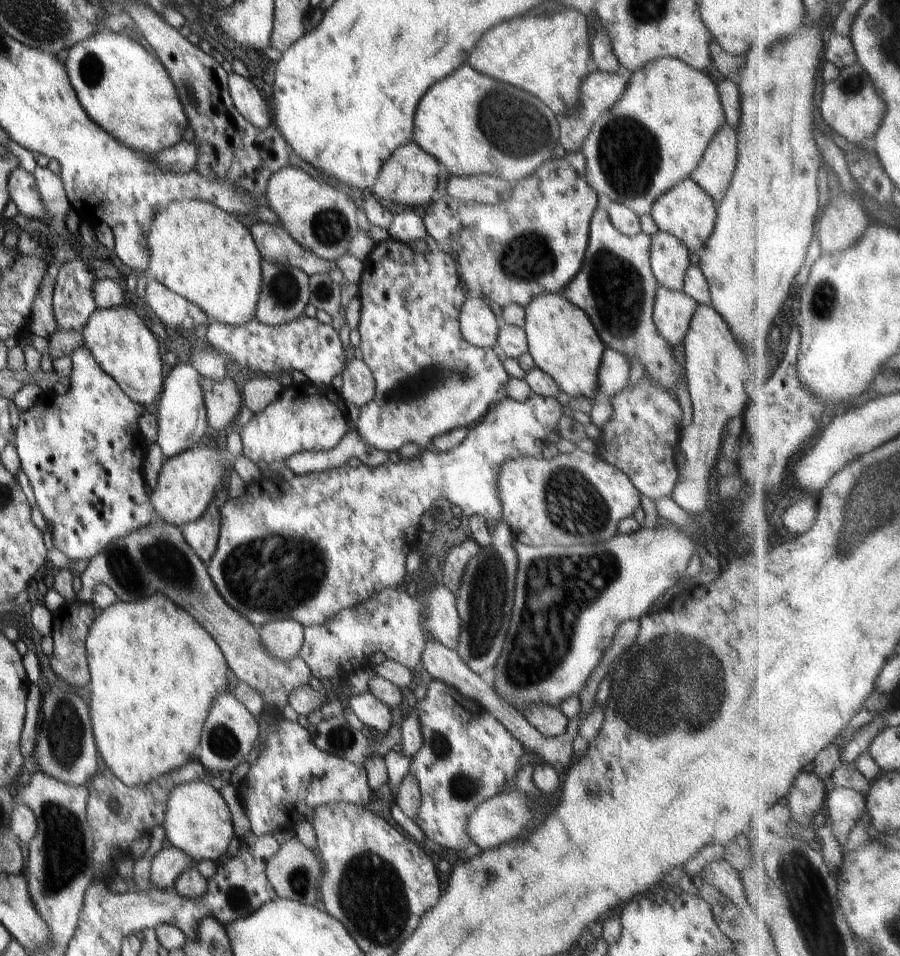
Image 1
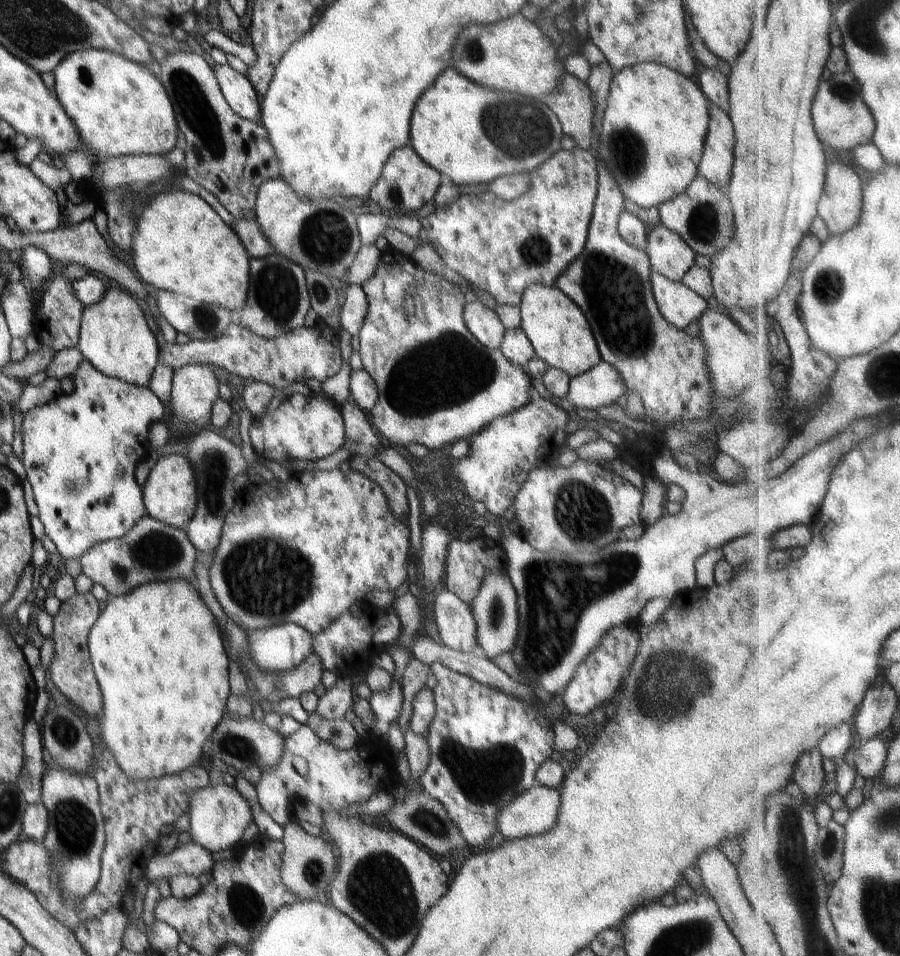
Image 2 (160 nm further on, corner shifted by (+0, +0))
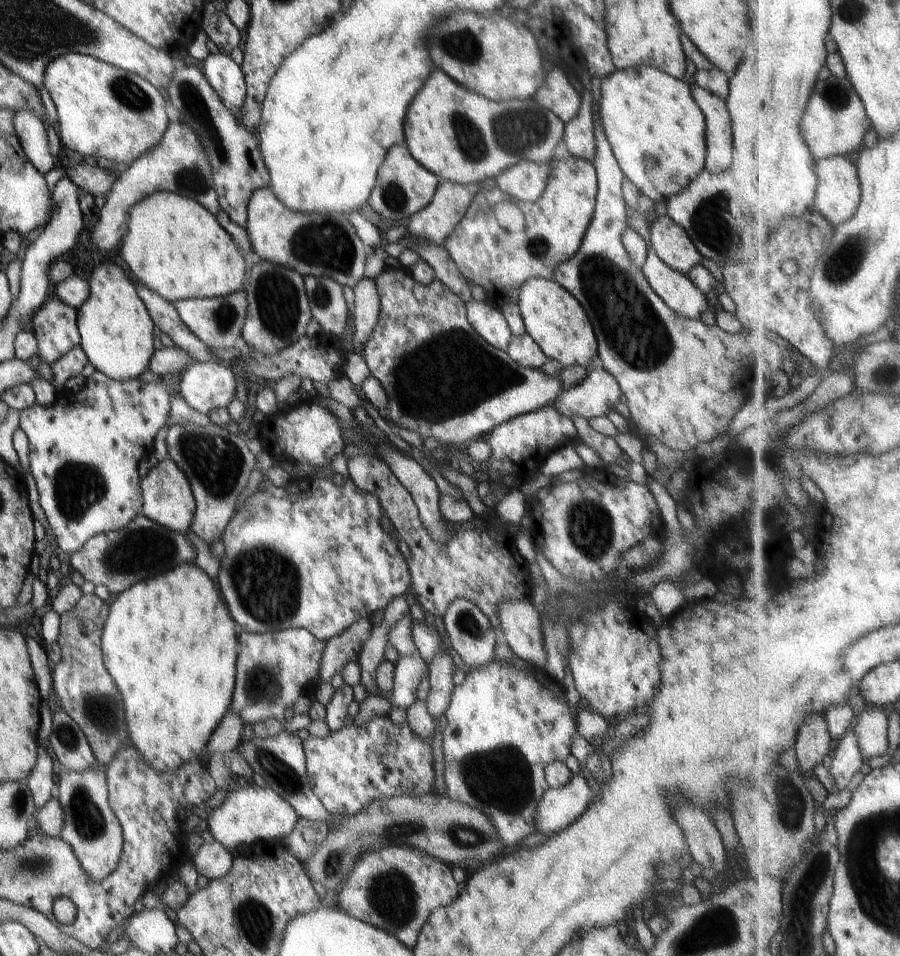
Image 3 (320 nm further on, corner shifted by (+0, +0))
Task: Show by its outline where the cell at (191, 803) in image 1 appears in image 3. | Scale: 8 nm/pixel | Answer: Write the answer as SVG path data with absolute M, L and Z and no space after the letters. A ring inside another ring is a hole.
M256 784L246 785L228 793L222 805L213 810L208 810L210 819L207 828L224 848L248 847L252 844L262 843L266 840L282 842L294 830L299 814L292 805L278 796L271 787L261 788Z

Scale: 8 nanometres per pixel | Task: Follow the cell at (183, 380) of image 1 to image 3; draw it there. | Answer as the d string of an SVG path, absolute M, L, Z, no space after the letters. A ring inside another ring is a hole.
M192 362L180 376L178 390L180 396L190 405L194 412L208 414L211 410L227 408L232 400L237 397L238 388L237 372L230 371L230 365L224 362Z

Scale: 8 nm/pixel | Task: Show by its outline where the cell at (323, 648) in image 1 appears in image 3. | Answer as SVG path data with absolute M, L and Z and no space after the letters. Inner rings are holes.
M466 599L453 600L444 616L444 630L448 636L448 644L452 650L458 652L458 656L462 658L463 662L470 664L470 666L483 667L487 665L496 655L496 646L499 636L494 630L492 623L480 612L480 609Z

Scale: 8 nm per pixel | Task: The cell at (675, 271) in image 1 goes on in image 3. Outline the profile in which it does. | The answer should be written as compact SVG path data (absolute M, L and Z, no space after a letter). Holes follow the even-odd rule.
M660 215L652 222L651 245L668 266L684 274L700 265L703 257L691 236L668 215Z

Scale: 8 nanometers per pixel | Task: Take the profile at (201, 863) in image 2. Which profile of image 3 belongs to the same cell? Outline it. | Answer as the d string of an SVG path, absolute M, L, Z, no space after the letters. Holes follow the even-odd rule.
M218 841L203 843L195 856L189 856L199 874L208 879L219 879L226 876L233 865L234 857Z

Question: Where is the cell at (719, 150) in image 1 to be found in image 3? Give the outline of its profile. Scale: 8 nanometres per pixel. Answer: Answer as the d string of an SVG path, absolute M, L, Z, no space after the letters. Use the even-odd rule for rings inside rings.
M692 84L692 98L705 116L705 169L714 174L729 170L733 157L732 121L725 99Z

